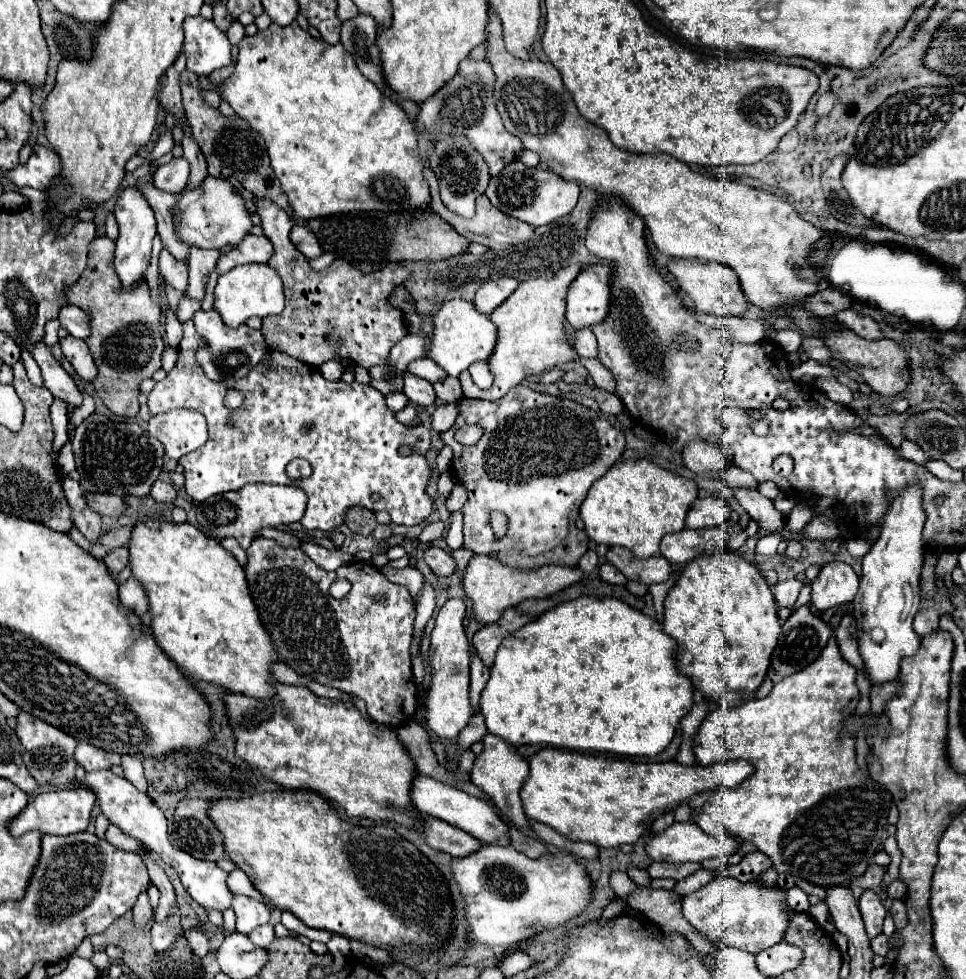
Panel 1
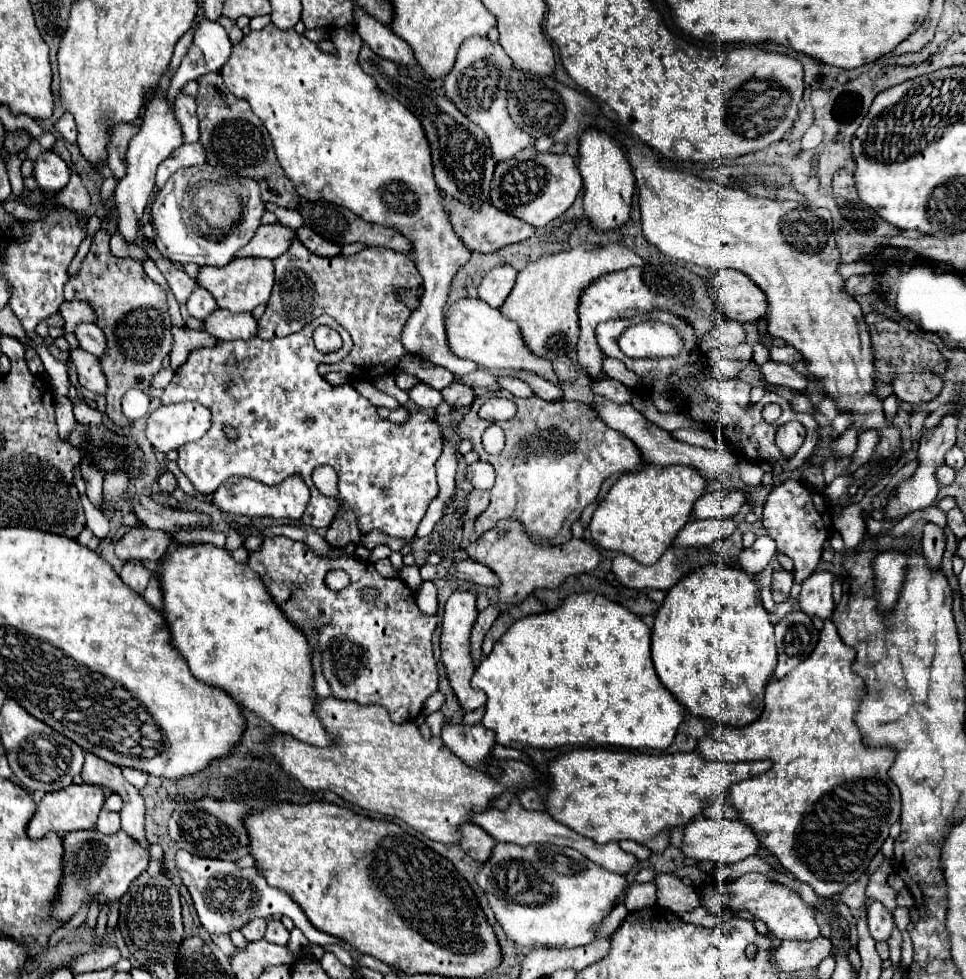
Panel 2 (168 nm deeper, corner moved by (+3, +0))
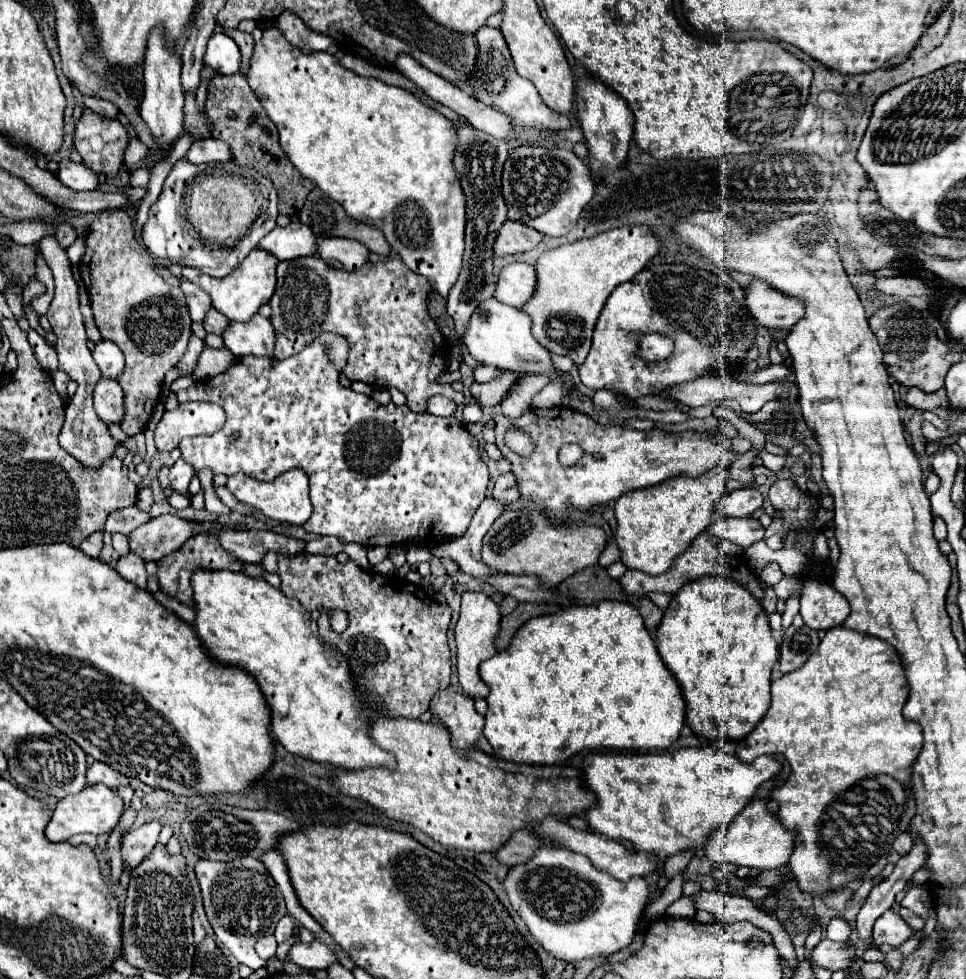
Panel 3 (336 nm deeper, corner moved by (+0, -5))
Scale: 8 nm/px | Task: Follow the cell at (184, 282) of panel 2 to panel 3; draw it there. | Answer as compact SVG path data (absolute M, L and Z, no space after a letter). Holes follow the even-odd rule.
M182 281L182 291L186 293L186 301L188 301L188 309L190 309L190 317L194 323L202 323L206 313L212 307L210 297L206 295L204 289L200 289L198 285L190 283L190 281Z

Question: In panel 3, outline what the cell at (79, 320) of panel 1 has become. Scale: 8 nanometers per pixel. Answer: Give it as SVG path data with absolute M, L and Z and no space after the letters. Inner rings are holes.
M100 341L96 345L96 349L92 351L92 357L98 363L104 377L118 379L122 375L122 371L124 371L124 353L112 341Z

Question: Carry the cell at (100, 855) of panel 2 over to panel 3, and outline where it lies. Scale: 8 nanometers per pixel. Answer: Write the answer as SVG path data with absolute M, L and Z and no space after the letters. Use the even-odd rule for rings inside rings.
M150 821L136 829L130 829L124 835L120 851L122 851L124 863L130 865L130 869L134 869L134 865L138 865L138 861L142 861L142 857L150 855L150 849L154 849L154 845L158 843L160 829L162 829L160 821Z

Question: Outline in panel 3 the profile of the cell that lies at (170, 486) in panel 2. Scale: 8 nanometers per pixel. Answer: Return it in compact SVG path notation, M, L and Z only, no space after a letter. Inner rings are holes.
M182 457L170 469L170 485L174 491L178 491L182 495L190 493L188 485L190 485L192 477L194 477L194 467L188 461L184 461Z

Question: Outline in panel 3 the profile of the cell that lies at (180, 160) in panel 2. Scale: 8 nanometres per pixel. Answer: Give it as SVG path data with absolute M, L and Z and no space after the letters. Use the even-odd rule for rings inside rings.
M202 139L202 141L196 141L186 159L190 163L208 163L208 161L228 161L232 157L232 151L228 147L228 143L220 141L220 139Z

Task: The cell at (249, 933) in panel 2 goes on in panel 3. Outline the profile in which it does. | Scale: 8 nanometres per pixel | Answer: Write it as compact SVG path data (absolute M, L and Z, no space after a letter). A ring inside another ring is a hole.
M266 935L266 937L262 937L262 939L256 943L256 951L258 951L258 955L264 957L264 959L274 957L276 947L278 947L278 943L276 943L274 935Z

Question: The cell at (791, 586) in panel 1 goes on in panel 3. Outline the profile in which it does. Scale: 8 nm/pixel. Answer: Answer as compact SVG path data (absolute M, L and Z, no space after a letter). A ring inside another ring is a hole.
M768 563L764 569L762 569L762 573L760 573L760 577L766 581L766 583L770 583L770 585L776 585L784 575L782 575L782 571L780 571L780 567L778 567L778 563Z

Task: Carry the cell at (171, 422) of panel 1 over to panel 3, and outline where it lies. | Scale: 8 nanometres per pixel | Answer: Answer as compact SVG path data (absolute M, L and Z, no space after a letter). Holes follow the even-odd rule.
M180 403L172 411L164 411L154 429L154 443L158 451L172 451L180 439L192 435L210 435L222 429L226 413L216 403Z

